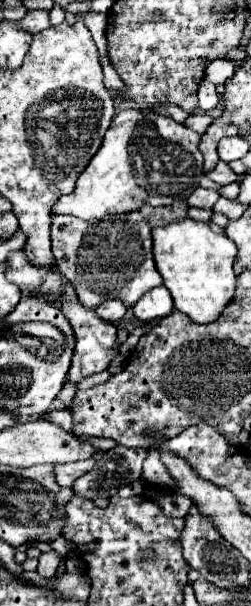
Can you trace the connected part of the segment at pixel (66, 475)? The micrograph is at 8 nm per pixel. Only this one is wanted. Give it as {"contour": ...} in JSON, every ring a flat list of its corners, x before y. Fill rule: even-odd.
{"contour":[[99,450,99,452,95,452,95,454,93,454,91,458,87,458,87,460,79,460,79,462,55,466,57,484,61,484,63,488,65,488,65,486,73,486,73,482,75,482,79,476,91,472,91,468,93,468,103,456,105,456,105,450]]}

